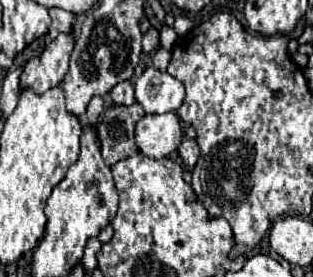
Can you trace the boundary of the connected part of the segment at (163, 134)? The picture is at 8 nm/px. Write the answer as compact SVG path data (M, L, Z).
M176 113L144 115L136 123L136 145L152 159L168 157L182 141L182 127Z

